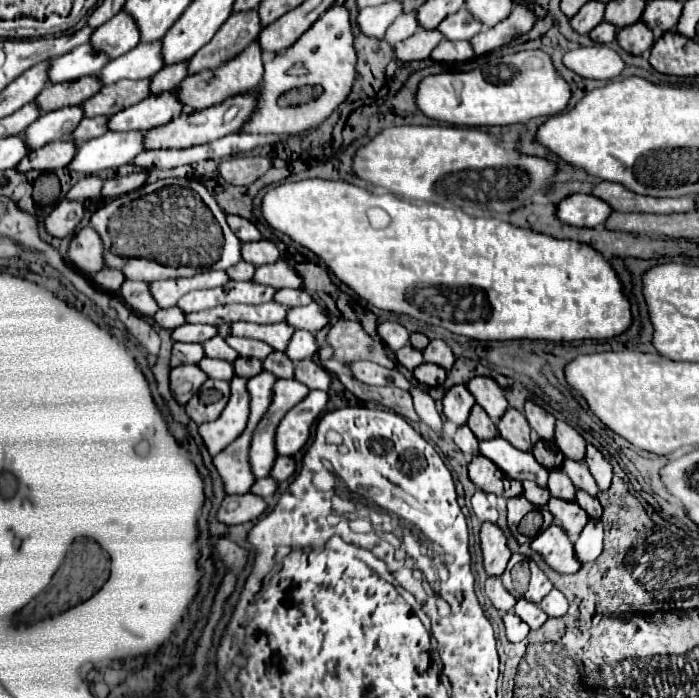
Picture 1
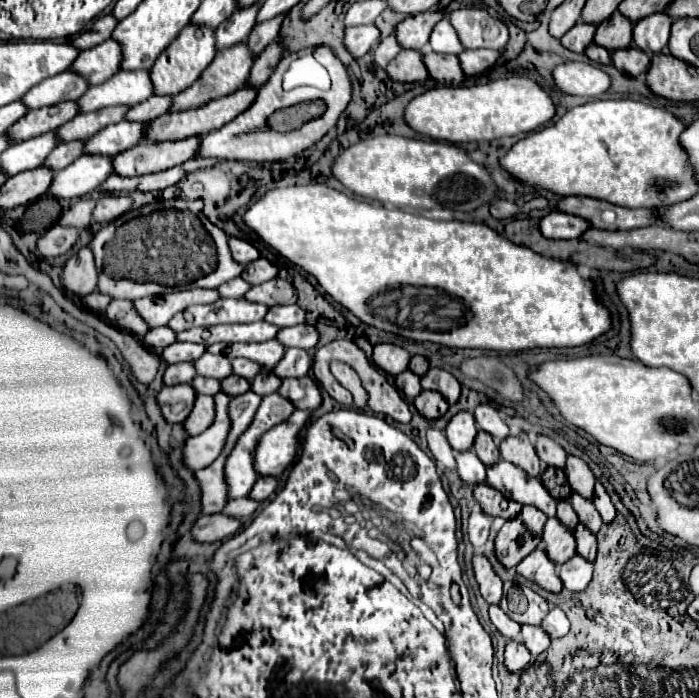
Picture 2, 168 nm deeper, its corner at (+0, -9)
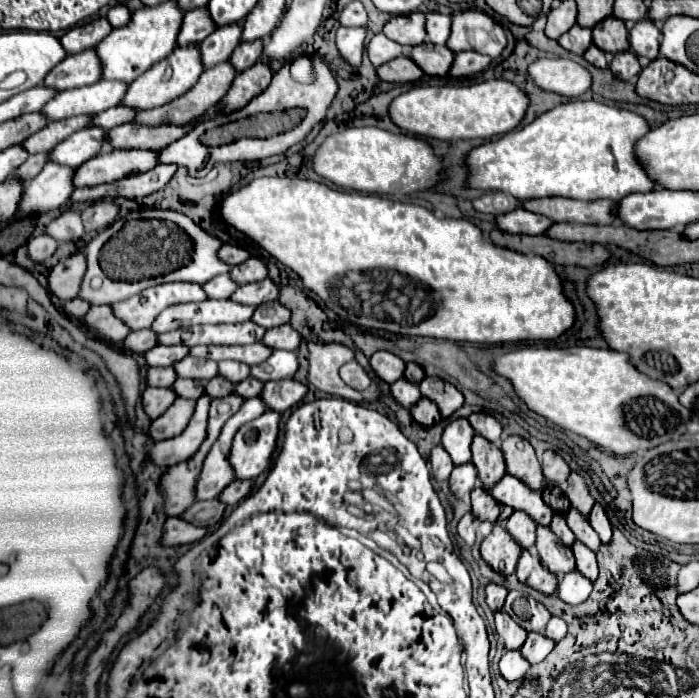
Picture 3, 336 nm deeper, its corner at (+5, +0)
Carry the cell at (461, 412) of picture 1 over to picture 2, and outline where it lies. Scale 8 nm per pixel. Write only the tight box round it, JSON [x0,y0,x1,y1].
[446,411,478,451]

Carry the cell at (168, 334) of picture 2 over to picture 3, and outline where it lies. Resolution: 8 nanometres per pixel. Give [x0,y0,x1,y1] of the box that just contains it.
[123,330,157,354]

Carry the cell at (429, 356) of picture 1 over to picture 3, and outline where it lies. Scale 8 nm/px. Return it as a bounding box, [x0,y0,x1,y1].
[421,376,463,418]

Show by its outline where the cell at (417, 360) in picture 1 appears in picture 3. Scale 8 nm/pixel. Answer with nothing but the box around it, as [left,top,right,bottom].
[391,378,421,408]

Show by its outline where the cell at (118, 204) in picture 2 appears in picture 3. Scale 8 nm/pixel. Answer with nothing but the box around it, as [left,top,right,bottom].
[81,200,119,234]

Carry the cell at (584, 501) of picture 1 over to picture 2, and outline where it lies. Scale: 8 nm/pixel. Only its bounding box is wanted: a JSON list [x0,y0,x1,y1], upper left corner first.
[574,523,598,561]

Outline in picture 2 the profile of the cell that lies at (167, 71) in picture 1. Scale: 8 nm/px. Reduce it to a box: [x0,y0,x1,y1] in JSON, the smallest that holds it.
[126,95,172,123]

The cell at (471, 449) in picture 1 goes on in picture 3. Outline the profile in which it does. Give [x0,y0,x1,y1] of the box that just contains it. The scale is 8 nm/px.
[449,464,477,498]

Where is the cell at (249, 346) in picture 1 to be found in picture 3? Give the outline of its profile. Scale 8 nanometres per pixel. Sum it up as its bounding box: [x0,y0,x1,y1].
[219,362,249,384]

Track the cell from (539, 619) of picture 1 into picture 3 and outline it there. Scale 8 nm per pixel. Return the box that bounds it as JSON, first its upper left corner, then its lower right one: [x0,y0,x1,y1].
[521,634,555,664]

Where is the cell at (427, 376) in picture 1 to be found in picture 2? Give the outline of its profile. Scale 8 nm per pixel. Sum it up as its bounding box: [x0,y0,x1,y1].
[414,389,448,419]

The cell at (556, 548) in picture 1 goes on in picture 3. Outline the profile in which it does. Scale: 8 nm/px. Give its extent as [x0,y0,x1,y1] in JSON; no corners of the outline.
[517,550,557,594]

